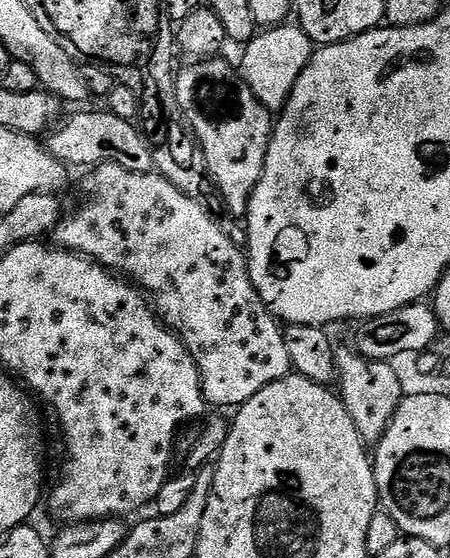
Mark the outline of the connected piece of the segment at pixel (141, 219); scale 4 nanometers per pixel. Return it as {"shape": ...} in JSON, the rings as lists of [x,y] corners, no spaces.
{"shape":[[[117,163],[99,164],[91,168],[85,175],[88,175],[84,179],[84,191],[88,194],[88,200],[77,211],[72,211],[69,215],[67,212],[61,218],[60,222],[57,223],[54,232],[54,238],[56,238],[54,239],[55,246],[62,247],[66,251],[76,251],[79,255],[84,255],[87,259],[93,259],[95,263],[101,263],[109,271],[119,273],[123,278],[131,281],[135,286],[147,292],[151,302],[154,304],[156,314],[160,316],[160,322],[179,334],[180,340],[184,342],[186,349],[190,353],[190,357],[194,357],[194,361],[198,365],[200,384],[204,390],[205,404],[212,406],[213,403],[216,407],[239,409],[246,401],[250,401],[250,397],[254,397],[254,393],[266,389],[266,385],[270,385],[279,379],[285,379],[288,375],[293,374],[290,353],[286,349],[286,341],[284,340],[284,327],[278,322],[276,316],[269,311],[268,306],[262,301],[262,297],[258,297],[258,293],[250,281],[248,261],[241,244],[239,247],[216,224],[215,217],[204,208],[207,206],[201,200],[191,199],[186,193],[182,193],[182,189],[175,187],[162,174],[127,171],[125,167]]]}

